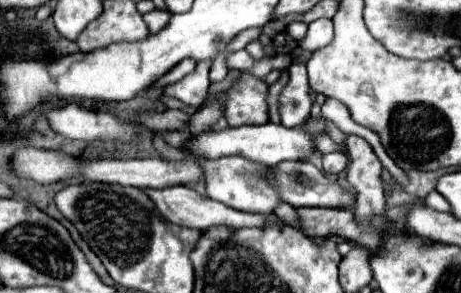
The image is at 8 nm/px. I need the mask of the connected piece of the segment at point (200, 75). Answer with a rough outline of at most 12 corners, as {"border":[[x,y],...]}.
{"border":[[212,59],[194,73],[162,87],[162,95],[196,109],[208,97]]}

